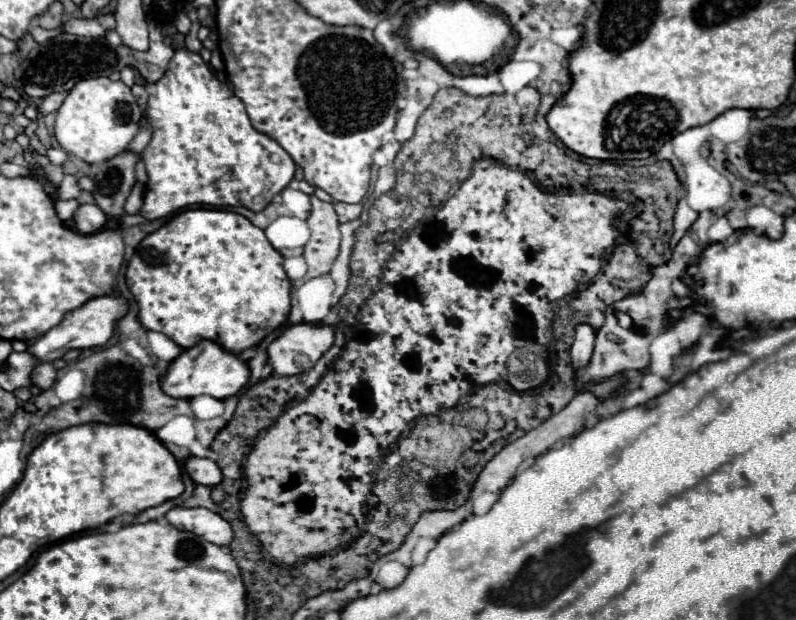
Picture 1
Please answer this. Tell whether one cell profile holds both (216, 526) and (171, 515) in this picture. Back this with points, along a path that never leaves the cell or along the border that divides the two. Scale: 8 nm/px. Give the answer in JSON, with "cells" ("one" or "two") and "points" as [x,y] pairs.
{"cells":"one","points":[[200,514]]}

